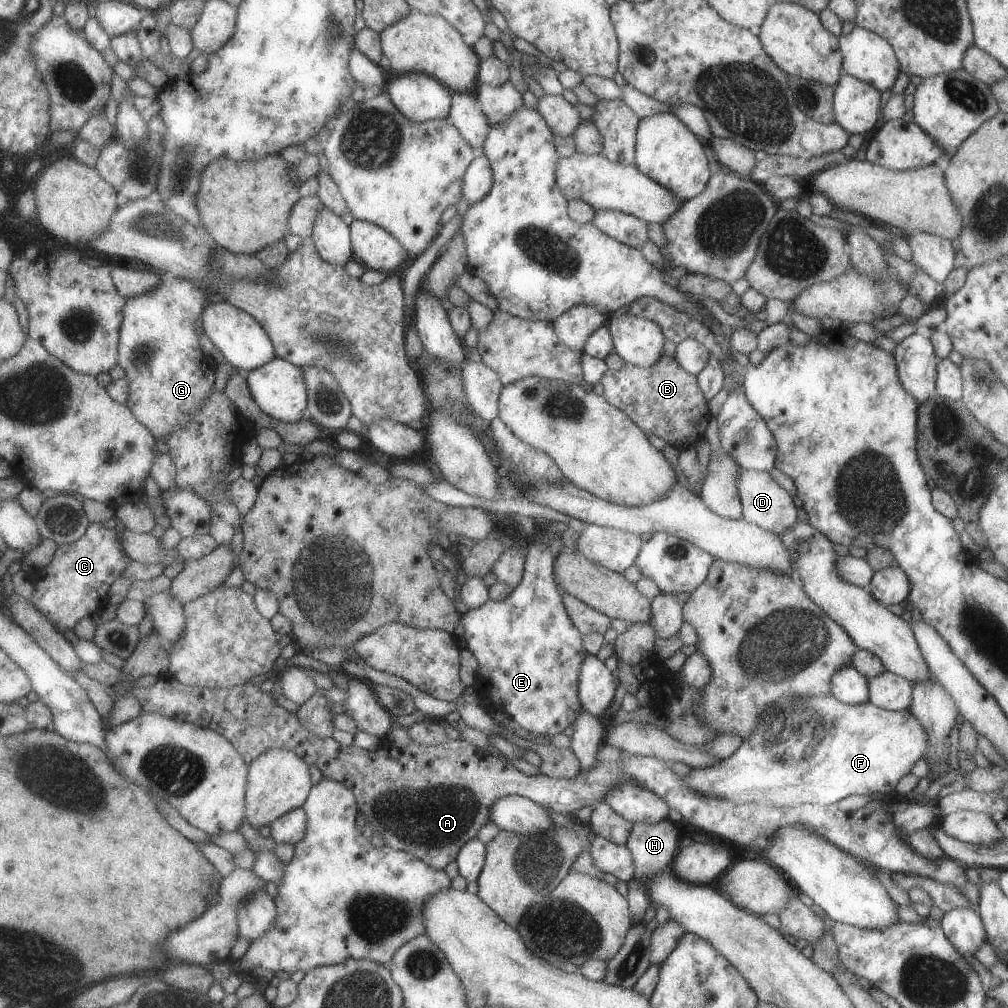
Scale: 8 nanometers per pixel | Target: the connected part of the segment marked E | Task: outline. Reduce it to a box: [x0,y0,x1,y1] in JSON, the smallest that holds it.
[462,527,587,735]

